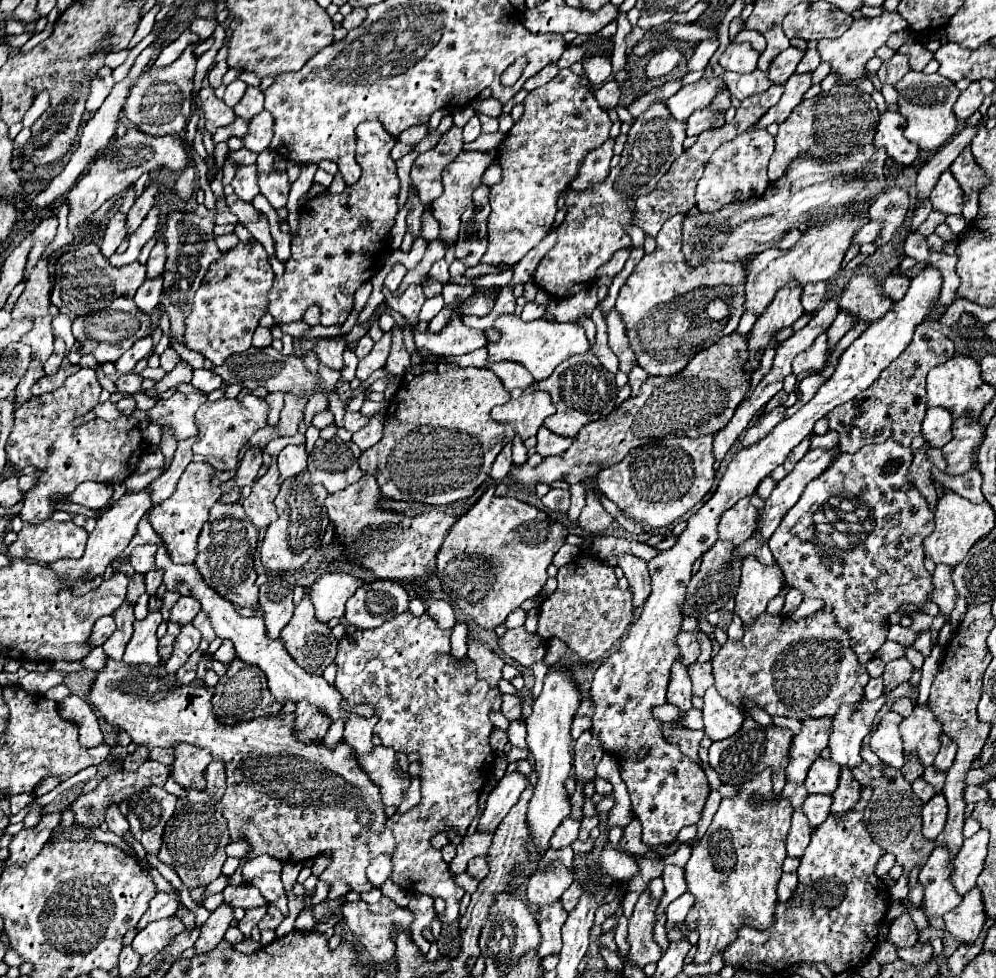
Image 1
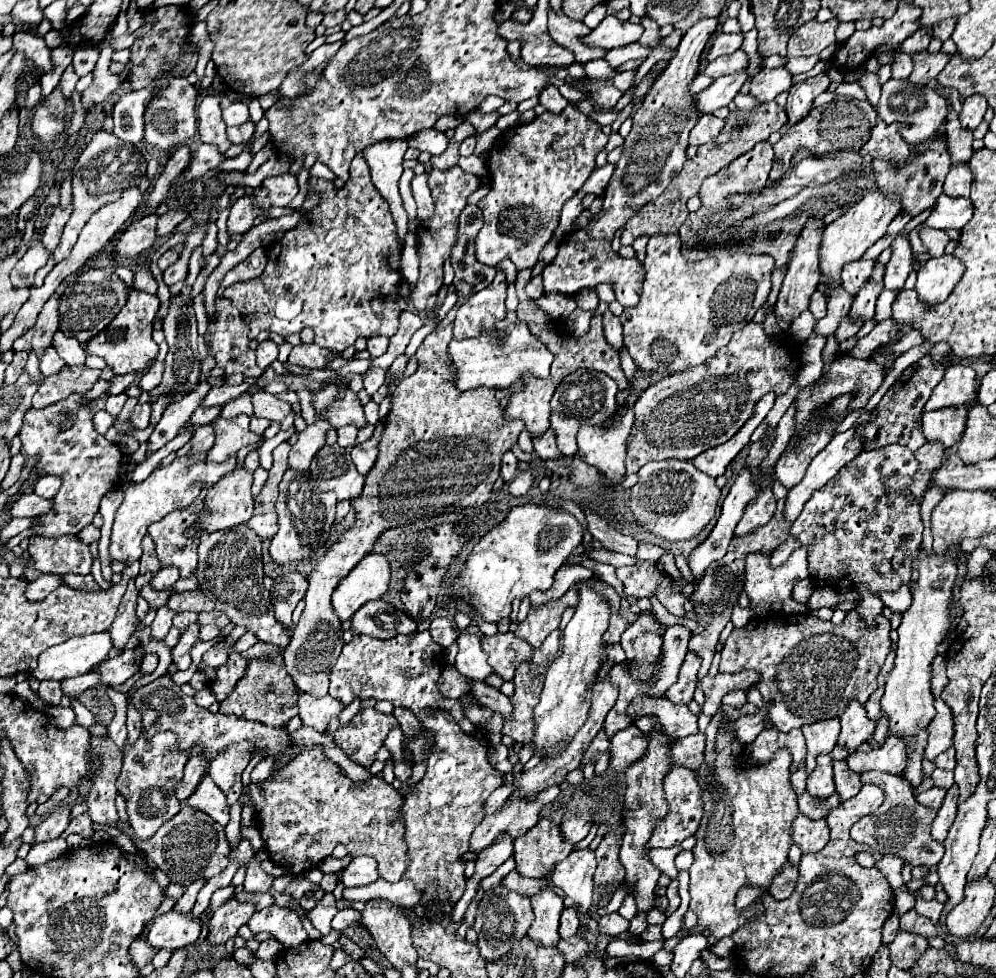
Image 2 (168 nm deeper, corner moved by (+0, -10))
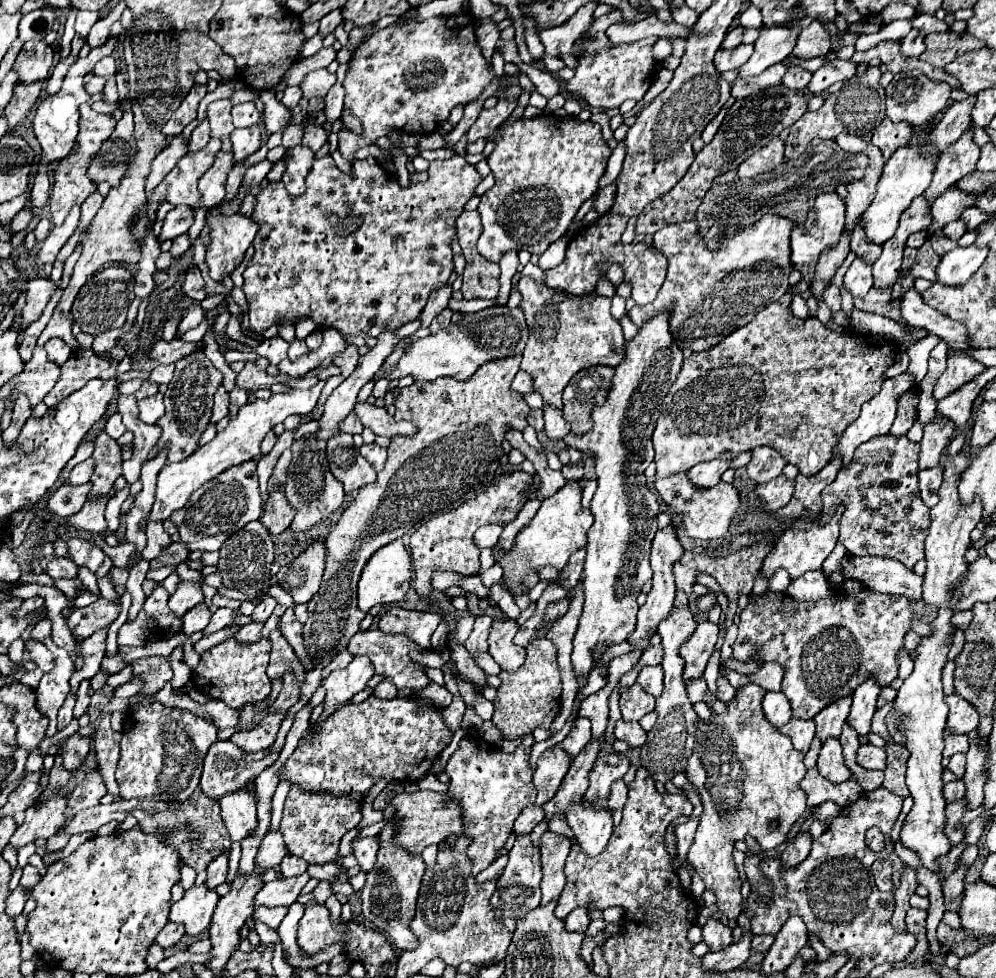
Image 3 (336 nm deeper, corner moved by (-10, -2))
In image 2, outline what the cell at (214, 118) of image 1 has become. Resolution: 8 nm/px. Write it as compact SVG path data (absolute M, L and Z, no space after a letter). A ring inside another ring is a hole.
M207 95L197 107L197 131L201 143L213 143L221 153L229 149L229 139L225 135L225 123L221 117L221 97L223 95Z

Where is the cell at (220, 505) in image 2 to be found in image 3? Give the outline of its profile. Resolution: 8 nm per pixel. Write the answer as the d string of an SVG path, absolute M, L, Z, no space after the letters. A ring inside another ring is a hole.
M251 459L241 465L229 467L227 471L217 475L211 483L205 483L203 487L199 487L191 495L187 507L171 515L171 521L179 527L181 541L191 551L217 551L223 539L231 535L231 531L237 531L249 521L259 519L261 515L263 515L263 501L257 485L257 461Z

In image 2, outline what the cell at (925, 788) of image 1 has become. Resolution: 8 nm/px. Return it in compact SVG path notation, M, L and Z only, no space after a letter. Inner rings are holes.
M933 787L933 789L929 789L929 791L919 793L919 795L917 795L917 801L919 801L921 805L925 805L925 807L939 809L939 807L941 807L941 803L943 803L943 799L945 799L945 793L947 793L945 789Z

